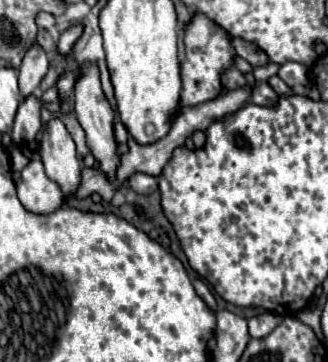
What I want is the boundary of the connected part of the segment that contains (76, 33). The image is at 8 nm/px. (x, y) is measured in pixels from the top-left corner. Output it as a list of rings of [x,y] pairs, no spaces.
[[[82,23],[70,25],[66,31],[60,33],[60,37],[58,37],[58,41],[56,41],[56,51],[58,51],[62,57],[72,55],[72,47],[74,47],[76,41],[82,37],[82,33],[84,33],[84,25],[82,25]]]

